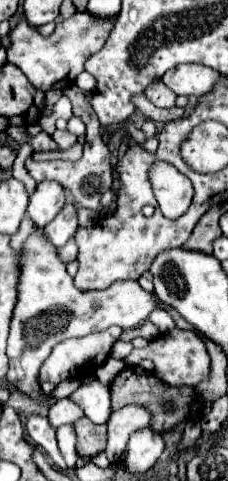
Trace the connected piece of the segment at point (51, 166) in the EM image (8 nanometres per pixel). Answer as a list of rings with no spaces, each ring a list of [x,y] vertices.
[[[70,84],[66,86],[64,90],[64,96],[70,98],[72,102],[72,112],[76,118],[80,118],[84,124],[86,124],[86,142],[84,142],[84,156],[78,160],[78,162],[68,162],[68,160],[54,160],[54,162],[30,162],[26,164],[30,176],[34,180],[56,180],[60,182],[64,188],[70,190],[74,202],[78,206],[84,206],[84,208],[90,208],[90,210],[96,210],[98,206],[98,200],[100,200],[100,194],[110,190],[112,186],[112,164],[110,164],[110,150],[108,146],[104,144],[102,136],[100,136],[100,122],[98,122],[98,116],[96,112],[92,110],[90,106],[90,94],[80,90],[76,84]]]

